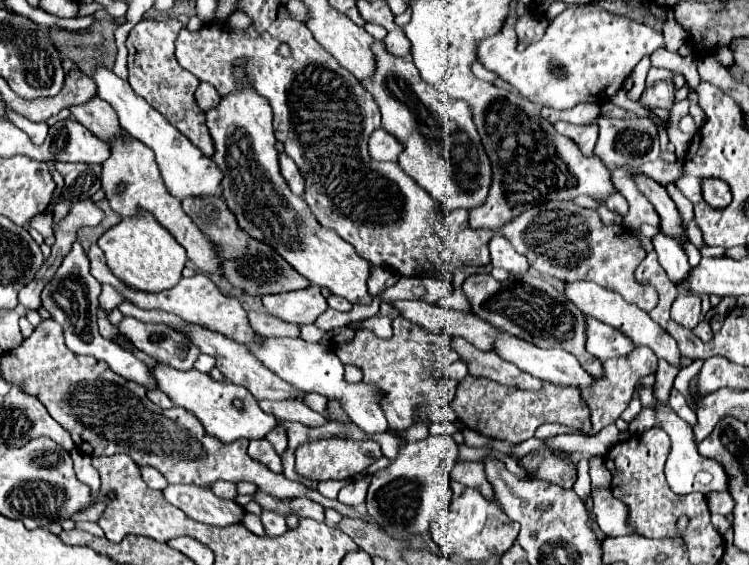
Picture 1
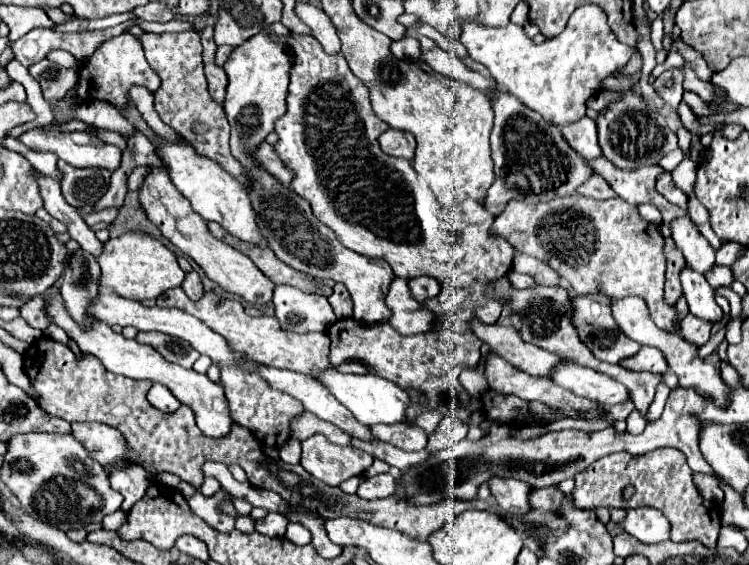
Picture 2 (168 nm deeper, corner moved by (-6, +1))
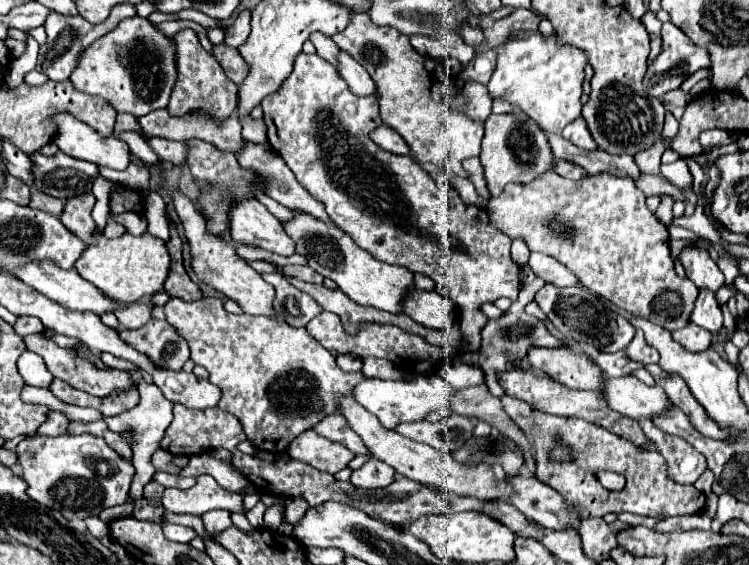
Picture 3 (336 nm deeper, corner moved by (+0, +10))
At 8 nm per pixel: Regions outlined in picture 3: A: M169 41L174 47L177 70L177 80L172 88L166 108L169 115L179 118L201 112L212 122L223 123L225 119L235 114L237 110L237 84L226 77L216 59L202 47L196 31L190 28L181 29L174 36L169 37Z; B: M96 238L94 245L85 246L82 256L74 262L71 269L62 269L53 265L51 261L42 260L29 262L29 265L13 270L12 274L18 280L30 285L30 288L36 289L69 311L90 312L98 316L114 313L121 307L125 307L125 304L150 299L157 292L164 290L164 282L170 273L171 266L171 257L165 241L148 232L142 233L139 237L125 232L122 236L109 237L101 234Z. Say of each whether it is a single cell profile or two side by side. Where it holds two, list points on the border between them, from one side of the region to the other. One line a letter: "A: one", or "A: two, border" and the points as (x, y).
A: one
B: two, border (73, 268), (83, 278), (91, 284), (95, 284), (113, 300), (118, 300), (124, 304)

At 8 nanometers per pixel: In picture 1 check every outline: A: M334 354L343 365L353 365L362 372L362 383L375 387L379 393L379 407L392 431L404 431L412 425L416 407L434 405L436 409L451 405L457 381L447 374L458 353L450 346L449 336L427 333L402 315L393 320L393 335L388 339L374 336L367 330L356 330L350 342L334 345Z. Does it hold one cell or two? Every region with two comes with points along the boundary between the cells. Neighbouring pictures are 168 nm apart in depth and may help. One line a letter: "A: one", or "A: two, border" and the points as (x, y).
A: one

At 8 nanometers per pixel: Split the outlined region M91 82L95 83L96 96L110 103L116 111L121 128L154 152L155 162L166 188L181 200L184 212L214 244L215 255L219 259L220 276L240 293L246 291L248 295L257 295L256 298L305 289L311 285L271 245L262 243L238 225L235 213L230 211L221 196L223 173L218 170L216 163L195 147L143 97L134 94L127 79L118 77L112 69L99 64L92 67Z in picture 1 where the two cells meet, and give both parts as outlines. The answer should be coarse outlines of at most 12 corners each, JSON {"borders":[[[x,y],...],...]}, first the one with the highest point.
{"borders":[[[92,67],[96,96],[154,152],[180,200],[221,196],[223,173],[127,79]],[[223,196],[184,198],[214,244],[219,275],[240,293],[310,281],[238,225]]]}

